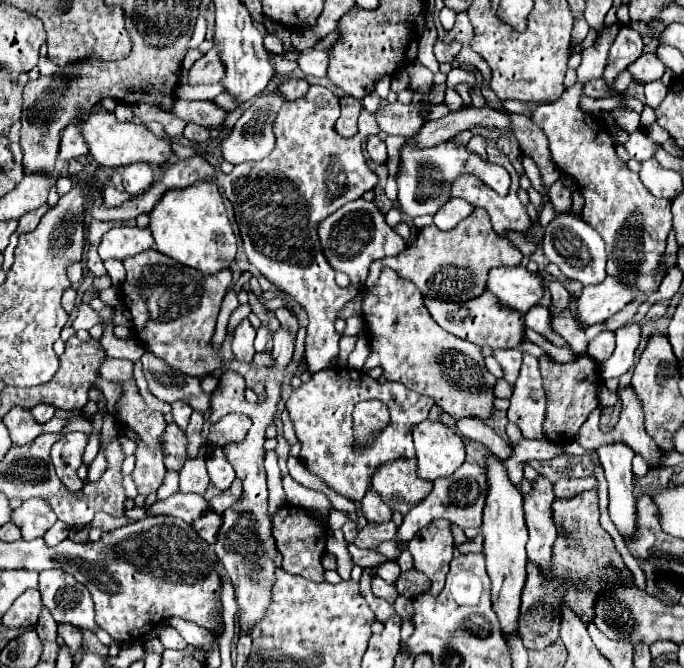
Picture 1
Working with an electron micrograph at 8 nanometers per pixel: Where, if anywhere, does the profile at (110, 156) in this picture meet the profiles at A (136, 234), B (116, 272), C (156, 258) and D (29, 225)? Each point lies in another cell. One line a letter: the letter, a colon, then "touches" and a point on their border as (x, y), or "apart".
A: apart
B: apart
C: apart
D: apart

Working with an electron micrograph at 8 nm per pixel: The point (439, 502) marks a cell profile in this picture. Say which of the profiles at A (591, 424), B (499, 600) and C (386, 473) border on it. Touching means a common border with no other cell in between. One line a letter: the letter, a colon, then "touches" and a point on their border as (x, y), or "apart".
A: apart
B: touches (486, 496)
C: touches (420, 500)

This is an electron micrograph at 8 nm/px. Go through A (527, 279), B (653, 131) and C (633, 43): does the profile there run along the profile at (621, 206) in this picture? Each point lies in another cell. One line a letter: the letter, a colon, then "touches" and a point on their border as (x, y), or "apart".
A: apart
B: apart
C: touches (609, 50)

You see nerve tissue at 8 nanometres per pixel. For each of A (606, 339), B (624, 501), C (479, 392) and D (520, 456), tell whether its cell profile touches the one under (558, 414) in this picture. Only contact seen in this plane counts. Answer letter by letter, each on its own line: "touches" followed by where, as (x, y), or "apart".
A: touches (593, 358)
B: apart
C: apart
D: touches (554, 442)

